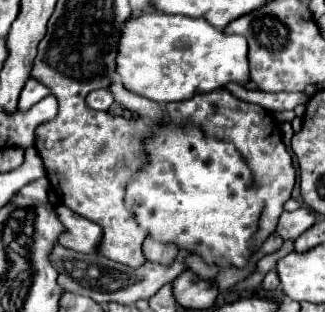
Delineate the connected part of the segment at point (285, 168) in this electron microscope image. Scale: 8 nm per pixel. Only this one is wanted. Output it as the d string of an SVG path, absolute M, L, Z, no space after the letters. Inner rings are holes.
M224 87L214 89L210 93L196 93L188 101L168 103L166 113L174 125L184 125L188 121L194 121L208 133L208 137L234 141L236 149L244 155L248 167L254 173L254 179L260 183L260 189L264 193L264 203L266 203L264 213L260 217L260 227L254 235L254 245L258 249L268 239L268 235L274 233L278 217L284 211L282 207L290 199L290 193L296 183L296 171L292 167L292 157L286 151L286 145L282 141L280 123L264 107L240 101Z

